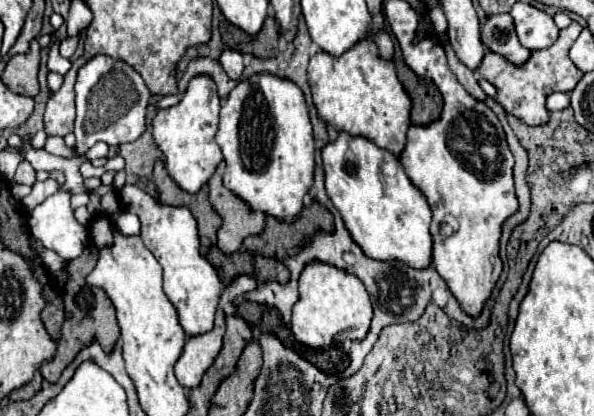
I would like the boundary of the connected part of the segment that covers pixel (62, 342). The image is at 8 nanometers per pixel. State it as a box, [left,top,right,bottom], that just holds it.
[41,244,119,382]

